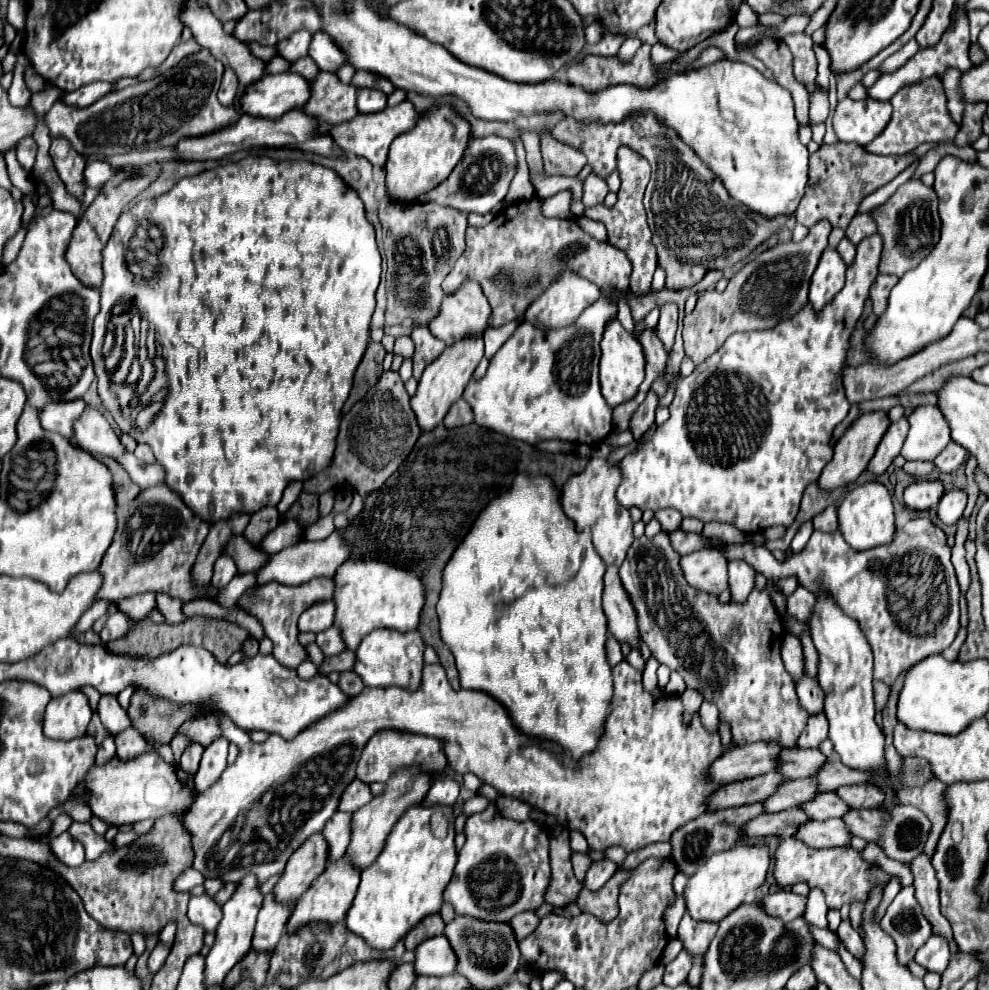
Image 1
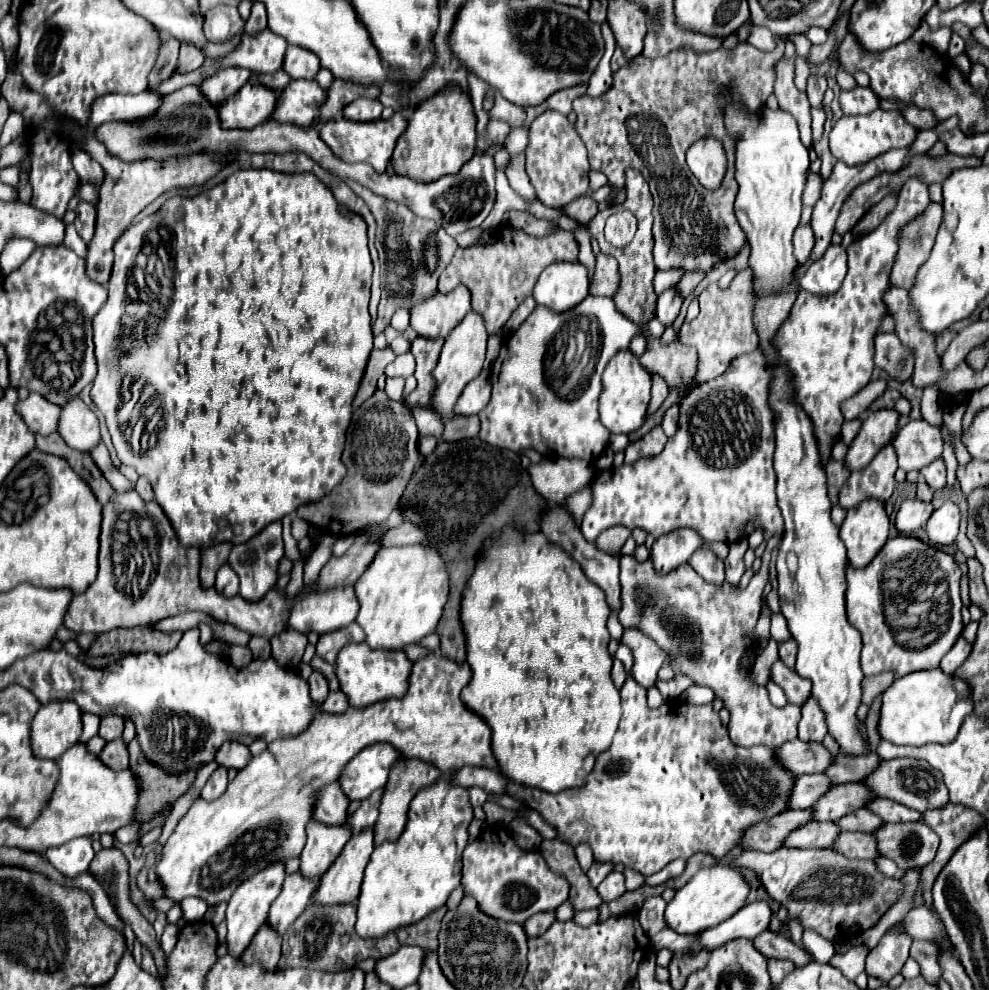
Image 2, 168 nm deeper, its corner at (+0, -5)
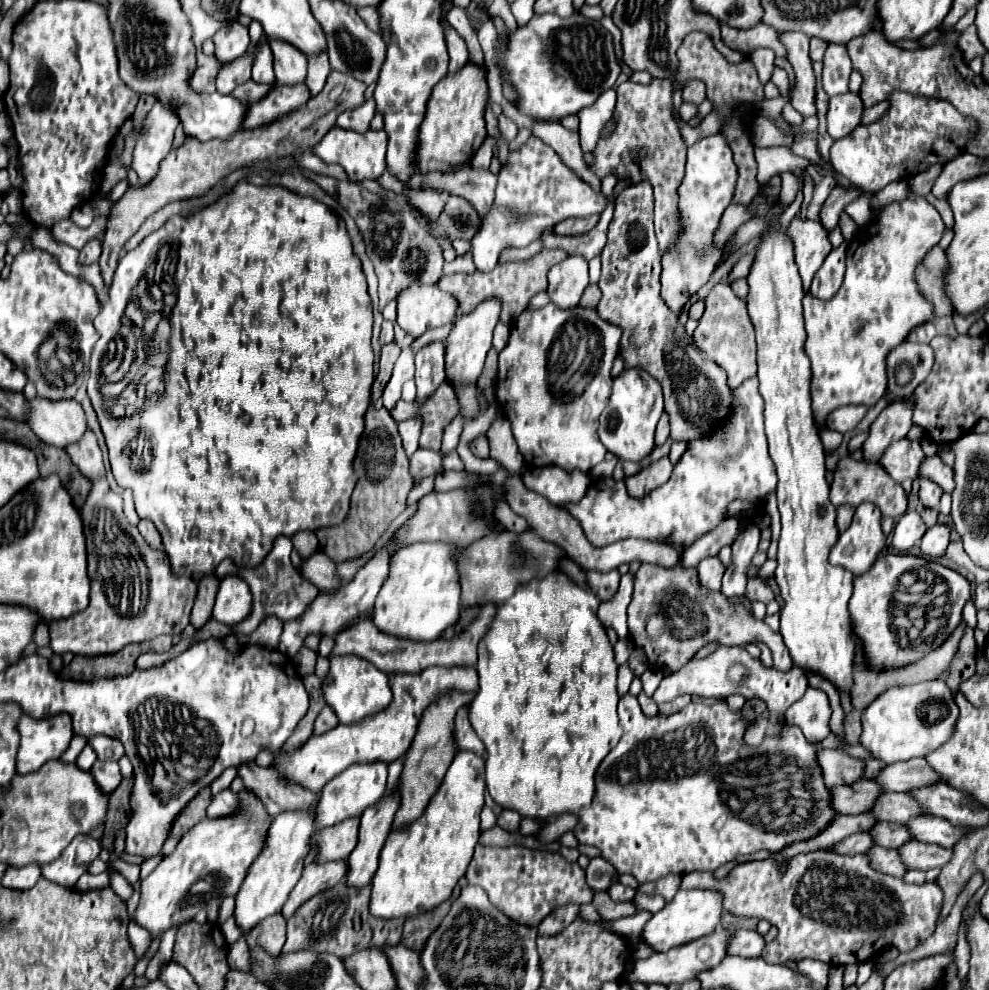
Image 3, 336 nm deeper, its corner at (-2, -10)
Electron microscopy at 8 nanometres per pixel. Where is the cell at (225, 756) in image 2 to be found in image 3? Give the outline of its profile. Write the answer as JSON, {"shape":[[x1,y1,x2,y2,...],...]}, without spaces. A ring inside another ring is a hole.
{"shape":[[250,762,238,768,238,776,244,780,246,788,266,804,270,816,278,816,288,810,304,810,316,818,320,796,300,784,284,784,272,768,260,768,256,762]]}

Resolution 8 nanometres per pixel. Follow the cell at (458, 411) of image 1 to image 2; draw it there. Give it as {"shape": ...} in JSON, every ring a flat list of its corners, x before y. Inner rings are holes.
{"shape":[[470,415,470,417,464,417,464,419,452,417,452,419,444,421,442,439,448,441,448,443,456,443,456,441,462,441,462,439,478,437,478,431,480,431,480,419,476,415]]}

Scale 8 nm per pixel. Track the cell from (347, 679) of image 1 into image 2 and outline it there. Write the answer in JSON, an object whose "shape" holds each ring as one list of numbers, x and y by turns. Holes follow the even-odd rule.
{"shape":[[332,691,328,699,320,705,322,713,344,713,348,709,348,699,342,691]]}

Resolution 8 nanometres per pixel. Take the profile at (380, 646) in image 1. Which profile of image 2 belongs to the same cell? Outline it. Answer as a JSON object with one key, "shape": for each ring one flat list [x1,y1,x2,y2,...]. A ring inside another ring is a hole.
{"shape":[[348,643,336,657,336,677,340,681,340,691,344,691,350,707,356,709,404,695,410,669,412,663,408,663,402,651,372,651,372,647,366,647,366,643]]}

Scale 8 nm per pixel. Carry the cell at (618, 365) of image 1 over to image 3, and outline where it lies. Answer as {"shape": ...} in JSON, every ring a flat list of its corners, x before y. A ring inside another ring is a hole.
{"shape":[[640,368,622,370,612,384,612,396,600,416,598,436,608,452,620,460,640,460,654,448,654,428,664,412,664,398,658,380]]}

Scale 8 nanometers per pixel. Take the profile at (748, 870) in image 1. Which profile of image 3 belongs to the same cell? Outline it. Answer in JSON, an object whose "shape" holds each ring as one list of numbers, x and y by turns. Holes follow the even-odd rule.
{"shape":[[678,890,678,894,668,902,660,912,656,912,648,924,644,926,644,942,654,946,658,952,668,952,670,948,682,946,686,942,698,940,700,936,708,936,714,932,722,920,722,894,716,890]]}

